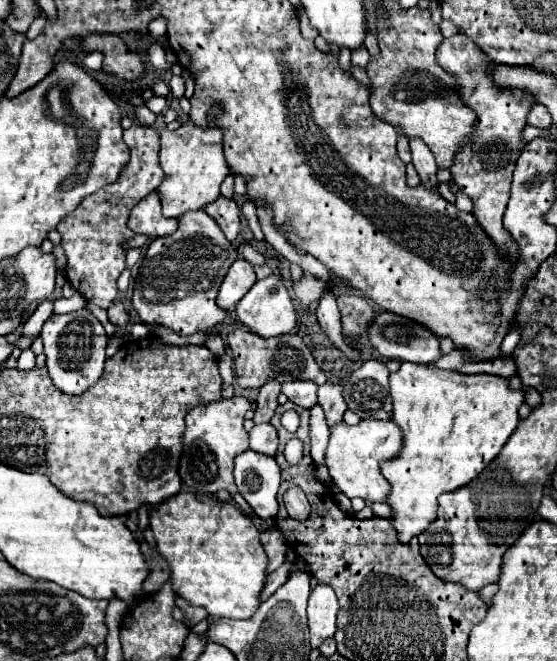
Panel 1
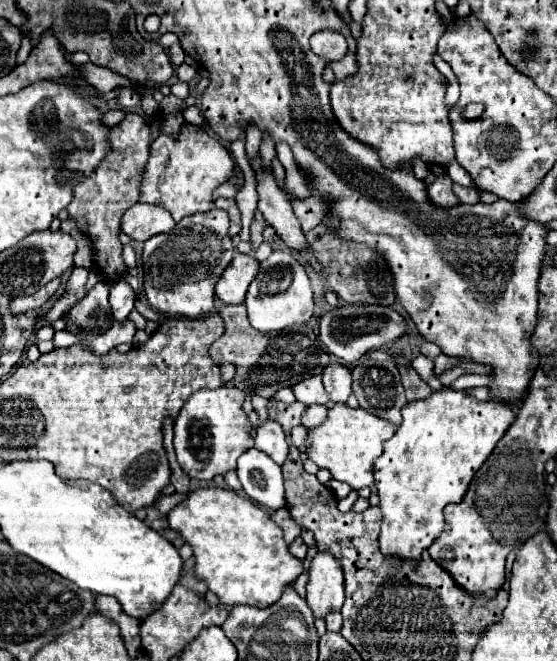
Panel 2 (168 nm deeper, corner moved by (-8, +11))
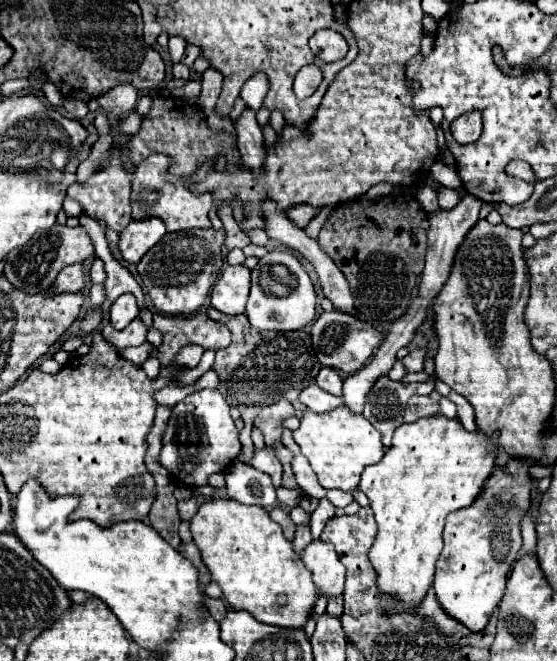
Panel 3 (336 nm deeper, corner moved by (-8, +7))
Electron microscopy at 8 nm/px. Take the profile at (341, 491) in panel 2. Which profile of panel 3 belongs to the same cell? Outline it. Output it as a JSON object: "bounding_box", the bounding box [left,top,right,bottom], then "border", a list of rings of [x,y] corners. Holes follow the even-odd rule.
{"bounding_box":[326,490,354,508],"border":[[[328,490],[328,492],[326,492],[326,498],[328,498],[336,508],[346,508],[346,506],[354,500],[352,492],[344,492],[344,490]]]}

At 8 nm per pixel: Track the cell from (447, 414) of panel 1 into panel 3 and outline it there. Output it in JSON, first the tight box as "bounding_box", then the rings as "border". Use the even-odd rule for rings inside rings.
{"bounding_box":[360,414,500,608],"border":[[[434,414],[428,418],[418,418],[416,422],[404,422],[396,428],[392,446],[388,448],[386,456],[366,466],[360,480],[360,490],[368,496],[370,508],[374,510],[378,536],[370,548],[370,562],[378,572],[378,586],[380,592],[392,594],[406,602],[408,608],[418,606],[422,596],[428,592],[434,576],[434,564],[438,554],[442,552],[442,530],[444,520],[450,512],[466,508],[472,504],[474,496],[480,492],[484,480],[492,474],[496,456],[500,452],[498,446],[498,432],[486,434],[480,428],[468,432],[460,418],[446,418],[444,414]]]}

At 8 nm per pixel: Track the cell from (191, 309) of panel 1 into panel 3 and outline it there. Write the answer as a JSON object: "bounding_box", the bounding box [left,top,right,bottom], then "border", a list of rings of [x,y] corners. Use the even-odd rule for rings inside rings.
{"bounding_box":[138,228,224,316],"border":[[[192,228],[166,234],[140,260],[138,272],[152,306],[168,316],[190,316],[202,308],[224,268],[224,230]],[[148,284],[154,284],[148,288]],[[174,284],[174,286],[162,286]]]}

